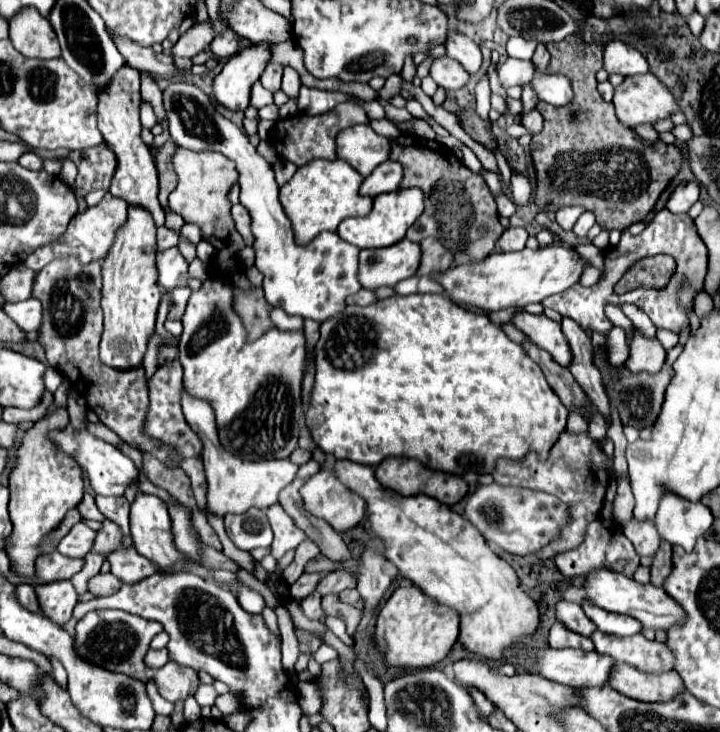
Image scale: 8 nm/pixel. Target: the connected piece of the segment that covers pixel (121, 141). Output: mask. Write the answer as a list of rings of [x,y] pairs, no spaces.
[[[124,65],[108,89],[98,93],[98,129],[104,137],[104,143],[114,151],[116,155],[116,173],[112,177],[110,193],[118,199],[124,199],[128,205],[136,205],[146,209],[154,217],[154,225],[162,227],[164,225],[164,211],[158,203],[158,171],[154,165],[154,157],[144,145],[140,131],[140,71]]]

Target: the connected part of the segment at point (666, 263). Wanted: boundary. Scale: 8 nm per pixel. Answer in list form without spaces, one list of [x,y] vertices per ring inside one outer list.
[[[659,254],[638,261],[630,270],[616,283],[614,293],[622,295],[636,287],[654,287],[660,289],[665,287],[674,275],[676,264],[674,259],[667,254]]]

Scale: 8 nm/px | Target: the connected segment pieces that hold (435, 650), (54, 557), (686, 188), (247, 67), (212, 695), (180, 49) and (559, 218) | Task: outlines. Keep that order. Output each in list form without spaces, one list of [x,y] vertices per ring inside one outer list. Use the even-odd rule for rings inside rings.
[[[398,587],[382,607],[376,621],[376,645],[392,667],[432,667],[440,663],[458,641],[460,635],[460,613],[440,605],[428,597],[420,587]]]
[[[52,551],[48,555],[42,555],[36,563],[38,571],[38,583],[48,583],[48,581],[60,581],[60,579],[70,579],[74,577],[80,569],[84,567],[84,559],[72,559],[66,557],[58,551]]]
[[[684,183],[684,185],[678,185],[672,193],[672,197],[668,199],[666,207],[668,211],[672,213],[686,213],[696,201],[698,201],[698,195],[700,195],[700,187],[698,183]]]
[[[256,43],[256,47],[230,57],[214,77],[214,99],[228,111],[244,111],[250,103],[250,87],[260,79],[268,59],[270,51],[266,43]]]
[[[200,685],[198,691],[196,691],[196,701],[198,701],[200,707],[204,707],[204,705],[210,705],[210,707],[212,707],[216,697],[218,697],[218,695],[216,695],[216,691],[214,691],[212,685]]]
[[[210,21],[204,25],[192,25],[172,47],[172,57],[174,59],[178,59],[178,57],[192,59],[194,55],[206,51],[210,47],[212,39],[214,39],[214,33],[210,27]]]
[[[576,205],[558,209],[558,211],[556,211],[556,223],[558,223],[564,231],[570,231],[570,229],[574,227],[574,223],[578,221],[580,213],[584,213],[584,211],[586,211],[584,207],[576,207]]]

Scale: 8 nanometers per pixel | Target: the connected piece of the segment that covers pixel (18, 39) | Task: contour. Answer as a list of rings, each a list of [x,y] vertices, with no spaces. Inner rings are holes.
[[[32,7],[20,9],[10,19],[10,41],[24,57],[60,57],[60,45],[50,21]]]

